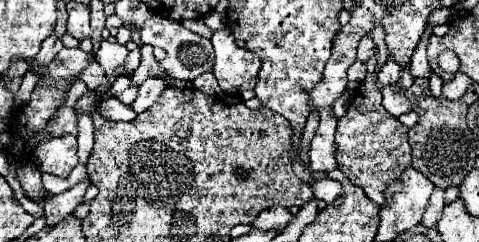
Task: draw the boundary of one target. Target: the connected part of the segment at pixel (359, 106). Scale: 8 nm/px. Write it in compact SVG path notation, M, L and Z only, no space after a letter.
M377 52L370 57L366 65L367 79L355 89L347 113L339 119L335 133L335 157L337 167L345 173L345 177L353 185L361 187L371 201L383 205L385 187L399 179L403 169L411 165L411 147L407 143L409 129L381 105L381 87L374 75L377 57Z

